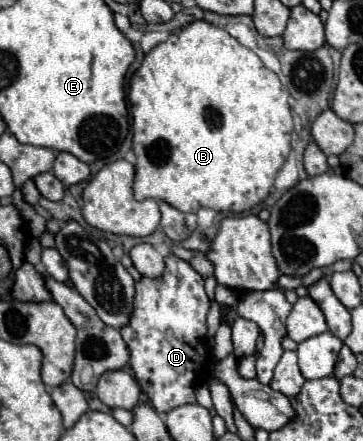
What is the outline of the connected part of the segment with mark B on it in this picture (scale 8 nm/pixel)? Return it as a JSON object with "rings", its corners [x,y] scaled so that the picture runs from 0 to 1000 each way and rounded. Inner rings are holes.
{"rings":[[[543,45],[521,59],[477,73],[455,95],[433,100],[394,136],[388,154],[366,168],[355,186],[355,240],[366,259],[366,345],[377,354],[377,395],[372,395],[372,444],[377,454],[449,454],[499,481],[543,481],[548,472],[581,472],[598,481],[680,481],[719,454],[730,454],[752,426],[758,395],[785,367],[785,354],[802,345],[802,299],[807,299],[807,263],[796,245],[796,209],[774,190],[769,172],[725,150],[719,132],[658,100],[620,63]]]}

